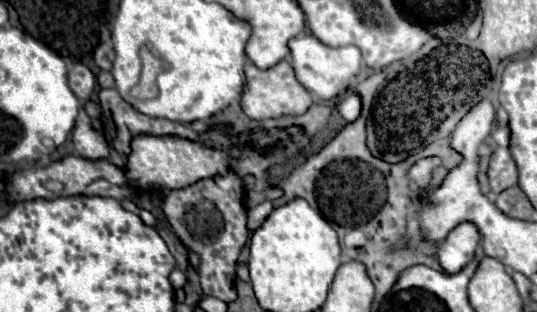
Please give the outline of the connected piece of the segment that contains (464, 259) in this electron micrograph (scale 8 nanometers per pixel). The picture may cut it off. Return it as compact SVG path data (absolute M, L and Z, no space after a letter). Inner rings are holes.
M460 223L446 237L438 251L438 263L446 275L456 275L462 271L476 255L480 245L480 233L472 223Z

